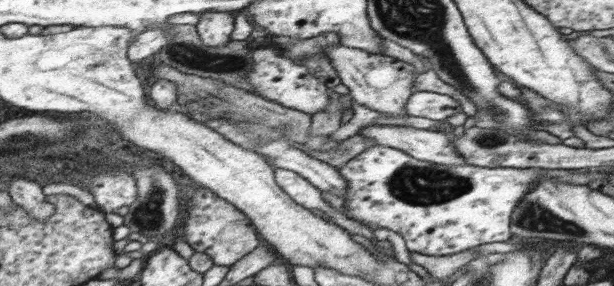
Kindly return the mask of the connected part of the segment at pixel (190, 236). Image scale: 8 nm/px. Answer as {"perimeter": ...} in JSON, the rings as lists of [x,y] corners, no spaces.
{"perimeter":[[[199,187],[187,191],[185,198],[190,198],[190,211],[181,226],[182,237],[196,252],[208,254],[215,265],[231,267],[259,245],[257,228],[250,219],[216,193]]]}

